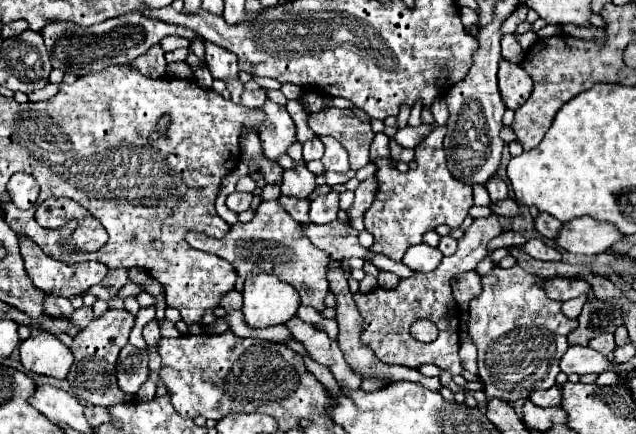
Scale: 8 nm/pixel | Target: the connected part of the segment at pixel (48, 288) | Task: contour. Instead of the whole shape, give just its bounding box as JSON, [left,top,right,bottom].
[19,237,107,297]

